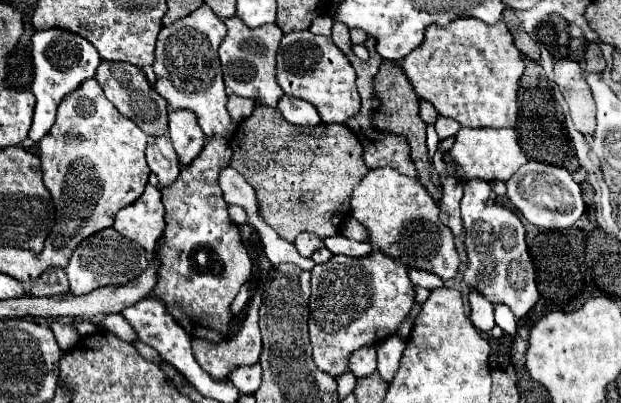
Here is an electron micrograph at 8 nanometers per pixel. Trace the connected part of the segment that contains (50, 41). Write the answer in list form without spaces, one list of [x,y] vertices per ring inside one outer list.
[[[65,30],[35,32],[31,38],[31,56],[33,56],[33,74],[35,74],[31,90],[37,98],[37,104],[35,104],[35,116],[33,116],[33,126],[29,130],[29,138],[33,142],[39,142],[43,136],[47,136],[47,132],[55,124],[55,112],[61,100],[71,92],[75,92],[85,80],[95,76],[101,58],[85,38],[79,38]]]

